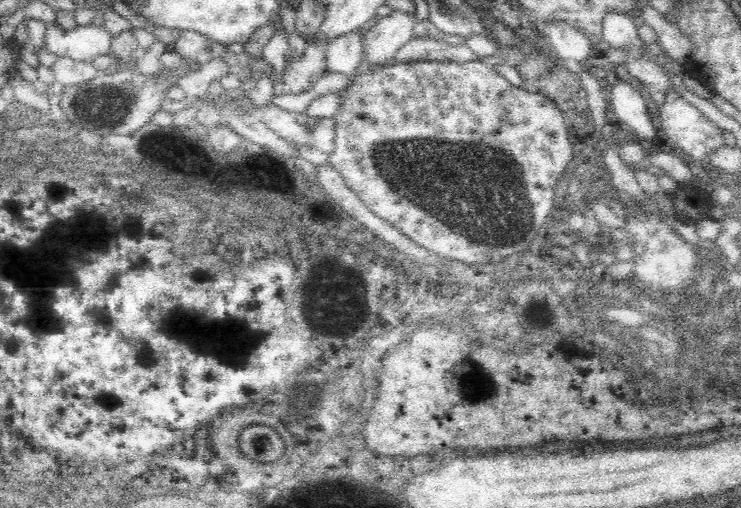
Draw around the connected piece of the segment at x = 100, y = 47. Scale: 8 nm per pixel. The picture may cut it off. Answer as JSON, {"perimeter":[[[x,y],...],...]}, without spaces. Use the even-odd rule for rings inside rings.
{"perimeter":[[[46,23],[46,34],[43,37],[43,47],[52,54],[70,57],[78,62],[90,62],[94,56],[109,54],[111,35],[105,26],[76,24],[70,31],[56,24]]]}

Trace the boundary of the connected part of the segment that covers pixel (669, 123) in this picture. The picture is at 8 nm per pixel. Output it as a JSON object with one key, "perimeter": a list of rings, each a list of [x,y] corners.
{"perimeter":[[[675,91],[666,93],[664,102],[659,105],[659,112],[662,122],[660,129],[662,142],[671,145],[674,149],[682,150],[696,161],[701,162],[709,152],[714,152],[724,144],[722,128],[712,123],[691,103],[684,101]]]}

